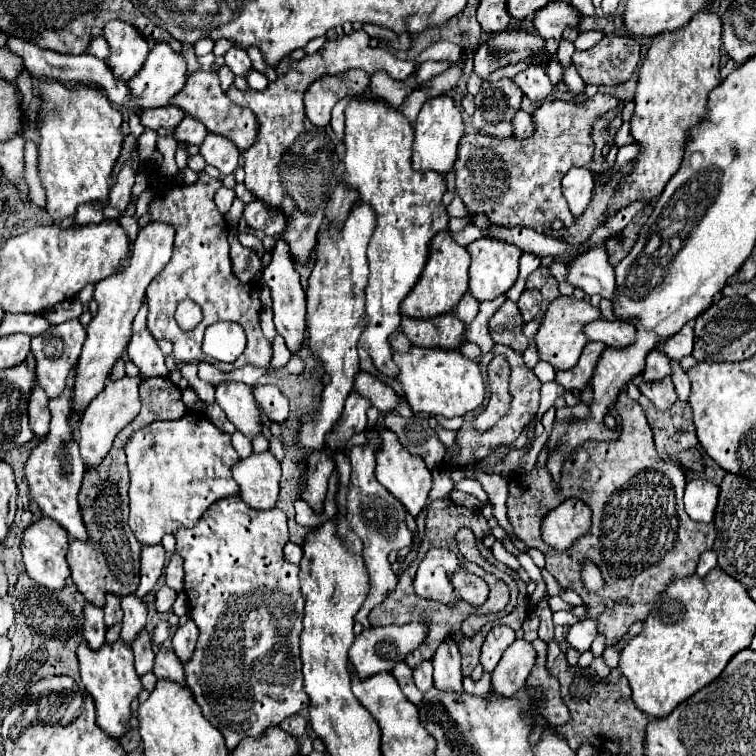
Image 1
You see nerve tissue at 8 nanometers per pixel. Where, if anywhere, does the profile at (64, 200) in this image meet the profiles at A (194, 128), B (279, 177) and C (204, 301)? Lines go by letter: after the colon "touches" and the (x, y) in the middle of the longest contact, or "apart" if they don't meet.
A: apart
B: apart
C: apart

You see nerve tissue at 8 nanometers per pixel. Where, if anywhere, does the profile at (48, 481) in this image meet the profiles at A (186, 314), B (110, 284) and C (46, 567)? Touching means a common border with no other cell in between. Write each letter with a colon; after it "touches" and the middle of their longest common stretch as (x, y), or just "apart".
A: apart
B: touches (71, 404)
C: touches (58, 523)

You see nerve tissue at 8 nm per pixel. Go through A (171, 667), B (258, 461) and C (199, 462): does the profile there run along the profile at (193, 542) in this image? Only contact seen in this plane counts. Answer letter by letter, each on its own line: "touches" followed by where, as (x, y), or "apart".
A: touches (185, 674)
B: touches (252, 507)
C: touches (205, 511)

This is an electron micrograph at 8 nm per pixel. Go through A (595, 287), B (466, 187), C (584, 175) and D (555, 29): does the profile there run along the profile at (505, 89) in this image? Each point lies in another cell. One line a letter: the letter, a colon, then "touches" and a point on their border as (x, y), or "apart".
A: apart
B: touches (493, 138)
C: apart
D: apart

